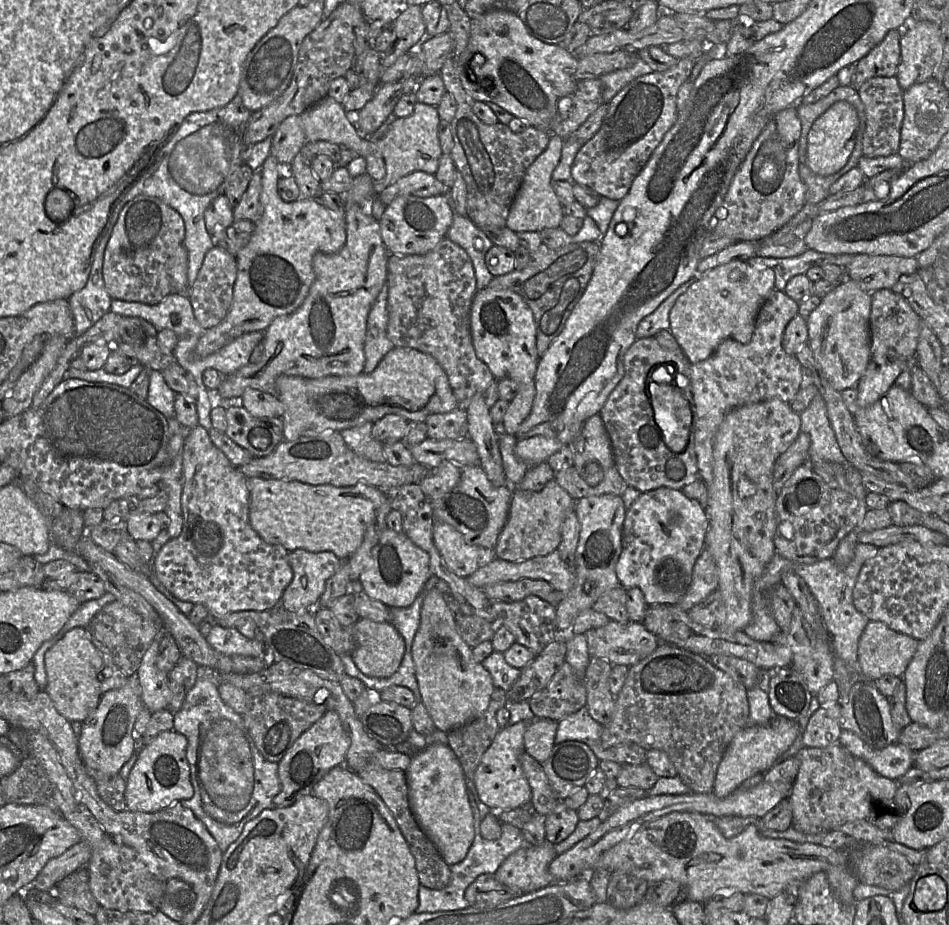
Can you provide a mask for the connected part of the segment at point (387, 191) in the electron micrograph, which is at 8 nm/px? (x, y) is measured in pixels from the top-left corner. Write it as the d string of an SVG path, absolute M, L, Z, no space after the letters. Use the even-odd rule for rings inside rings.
M415 171L385 188L377 197L388 205L393 199L402 195L429 197L448 192L448 188L435 177L435 174Z

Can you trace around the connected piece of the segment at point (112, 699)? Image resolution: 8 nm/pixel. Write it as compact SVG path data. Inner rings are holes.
M137 673L129 676L122 688L101 695L96 709L82 723L79 737L79 752L86 769L92 768L108 775L119 774L136 750L134 724L143 708Z

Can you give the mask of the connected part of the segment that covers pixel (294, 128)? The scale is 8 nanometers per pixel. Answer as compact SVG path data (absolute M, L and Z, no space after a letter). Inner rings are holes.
M289 116L271 138L270 155L288 167L307 142L300 116Z

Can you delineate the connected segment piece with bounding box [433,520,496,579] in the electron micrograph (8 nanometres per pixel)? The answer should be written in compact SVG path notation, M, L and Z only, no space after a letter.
M438 520L433 526L433 542L448 568L466 579L496 557L495 550L467 544L460 532Z

